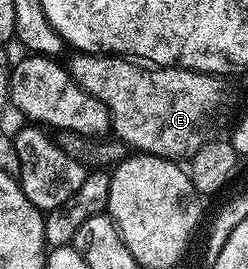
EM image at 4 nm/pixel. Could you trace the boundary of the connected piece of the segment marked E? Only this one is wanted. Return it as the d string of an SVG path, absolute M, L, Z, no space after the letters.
M78 50L70 53L72 56L65 60L65 67L69 75L81 85L93 98L100 100L109 110L111 115L111 132L114 133L122 143L126 144L128 149L134 150L139 154L148 156L160 156L166 160L176 162L190 157L192 152L196 152L202 144L208 144L209 141L216 139L220 135L219 127L223 124L223 119L227 116L227 88L222 84L218 75L209 72L193 72L189 68L180 68L178 66L144 66L138 59L128 58L126 56L116 56L105 52L81 52Z

